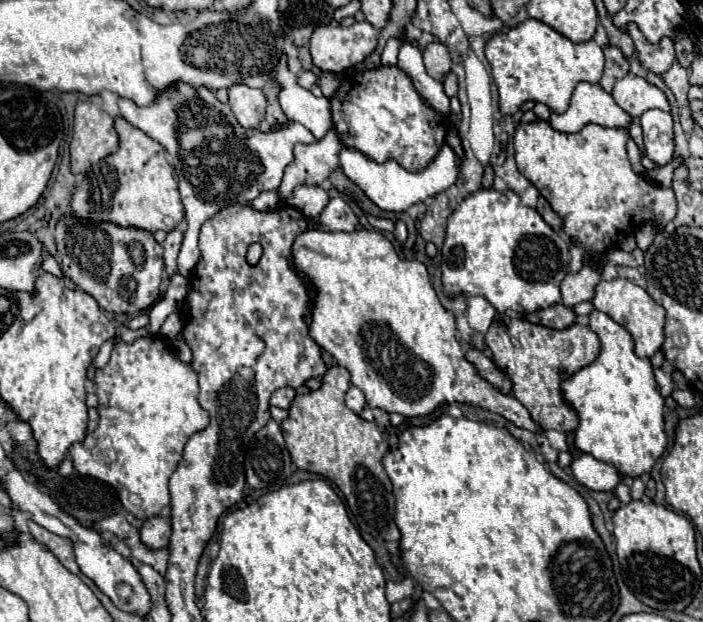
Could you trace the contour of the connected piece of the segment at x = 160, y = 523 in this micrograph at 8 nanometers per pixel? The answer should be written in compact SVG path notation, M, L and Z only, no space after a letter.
M155 516L143 522L141 526L141 542L149 550L163 550L169 546L171 520L167 516Z

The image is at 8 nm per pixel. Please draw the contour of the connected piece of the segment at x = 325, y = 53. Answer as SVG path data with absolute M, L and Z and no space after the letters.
M355 22L351 26L339 26L339 24L321 26L313 32L309 42L313 64L323 72L335 72L335 74L363 62L375 48L377 48L377 32L369 22Z

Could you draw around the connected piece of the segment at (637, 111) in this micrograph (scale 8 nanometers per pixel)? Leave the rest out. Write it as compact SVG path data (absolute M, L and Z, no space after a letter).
M627 74L625 78L617 80L611 94L613 94L615 102L633 118L639 118L643 112L647 112L651 108L669 110L665 94L639 76Z

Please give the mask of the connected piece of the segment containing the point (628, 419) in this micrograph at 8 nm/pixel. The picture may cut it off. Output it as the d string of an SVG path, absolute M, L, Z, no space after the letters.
M593 310L589 314L589 328L599 336L601 352L595 362L561 384L563 400L579 416L575 446L605 464L613 464L623 478L639 478L651 472L655 460L667 448L663 396L659 394L649 358L635 356L631 334L623 326L607 314Z

